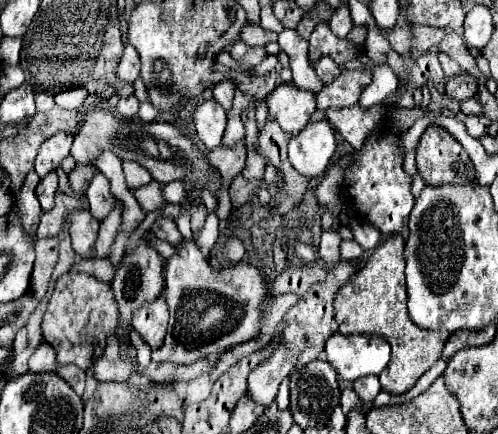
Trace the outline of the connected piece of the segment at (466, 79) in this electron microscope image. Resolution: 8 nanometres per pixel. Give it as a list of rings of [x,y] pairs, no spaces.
[[[460,74],[460,76],[454,76],[446,82],[446,94],[448,98],[452,100],[458,100],[458,102],[464,102],[468,98],[474,98],[478,94],[478,82],[474,76],[470,74]]]

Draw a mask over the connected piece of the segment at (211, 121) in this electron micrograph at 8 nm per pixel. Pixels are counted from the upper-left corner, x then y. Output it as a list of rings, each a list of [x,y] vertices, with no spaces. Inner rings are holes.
[[[202,102],[194,112],[194,124],[202,144],[208,150],[222,146],[222,136],[226,130],[226,112],[224,108],[220,108],[218,102]]]

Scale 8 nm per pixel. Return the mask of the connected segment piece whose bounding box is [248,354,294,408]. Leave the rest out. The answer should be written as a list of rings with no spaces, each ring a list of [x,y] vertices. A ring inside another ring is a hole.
[[[276,354],[264,364],[260,364],[258,368],[254,368],[248,376],[248,394],[252,396],[252,400],[268,408],[268,404],[276,400],[280,382],[292,372],[292,368],[294,368],[294,362],[280,360],[280,356]]]

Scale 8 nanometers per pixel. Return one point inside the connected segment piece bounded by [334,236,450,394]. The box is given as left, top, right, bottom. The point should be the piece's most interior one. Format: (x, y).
(374, 302)

